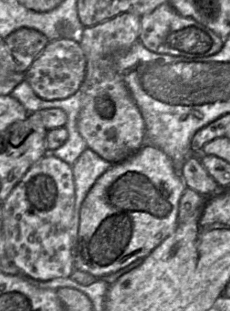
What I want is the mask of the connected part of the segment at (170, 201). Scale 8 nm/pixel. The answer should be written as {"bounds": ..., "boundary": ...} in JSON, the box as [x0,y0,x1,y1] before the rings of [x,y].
{"bounds":[73,144,186,279],"boundary":[[[145,144],[130,158],[114,164],[98,178],[82,203],[78,236],[73,246],[75,269],[99,279],[147,257],[177,229],[179,203],[186,188],[172,160],[152,144]]]}

